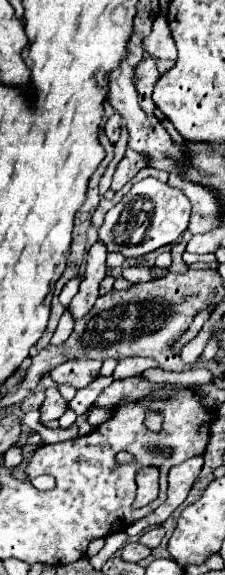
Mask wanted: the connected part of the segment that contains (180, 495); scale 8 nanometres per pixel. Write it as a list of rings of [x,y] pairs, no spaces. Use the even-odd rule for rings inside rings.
[[[194,456],[178,466],[174,466],[170,472],[168,472],[168,496],[166,500],[148,516],[144,516],[142,520],[136,520],[130,524],[130,528],[126,528],[128,536],[136,536],[140,534],[144,528],[148,526],[158,526],[162,524],[188,496],[194,480],[198,478],[200,470],[202,470],[202,464],[204,464],[204,458],[202,456]]]

